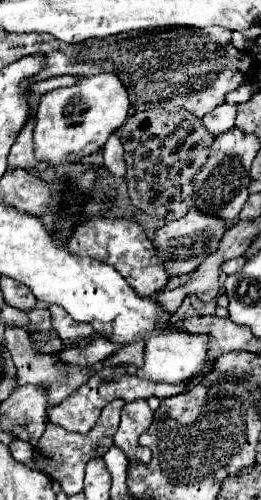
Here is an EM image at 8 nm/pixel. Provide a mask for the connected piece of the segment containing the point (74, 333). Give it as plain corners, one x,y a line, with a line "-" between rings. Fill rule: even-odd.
49,306
49,312
51,312
51,324
53,324
53,330
59,332
59,336
63,340
79,340
79,338
89,338
91,334
91,328
87,328
87,324
81,324
81,322
75,322
63,308
59,306

